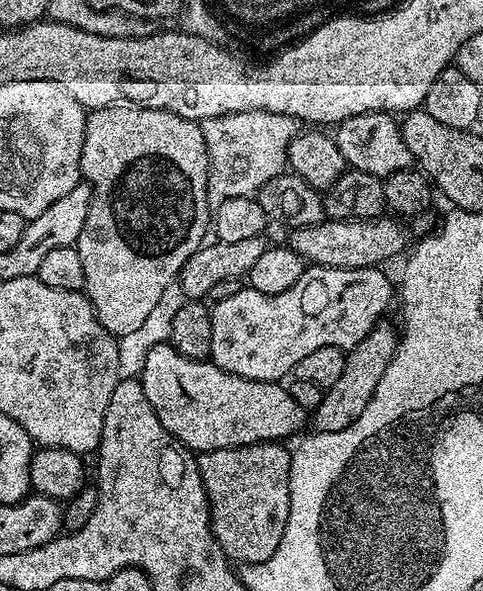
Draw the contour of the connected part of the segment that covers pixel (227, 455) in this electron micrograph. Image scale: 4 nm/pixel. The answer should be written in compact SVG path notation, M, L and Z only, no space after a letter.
M261 442L259 444L247 444L241 448L210 450L199 457L200 477L206 490L208 513L212 516L212 533L218 542L218 546L224 551L225 556L228 557L229 561L235 562L237 565L243 566L245 564L266 562L270 558L270 554L274 554L274 550L278 550L278 542L282 542L282 534L286 530L286 518L290 514L290 486L288 485L288 479L290 478L290 466L292 465L292 452L289 449L284 449L284 447L285 445L280 442Z

